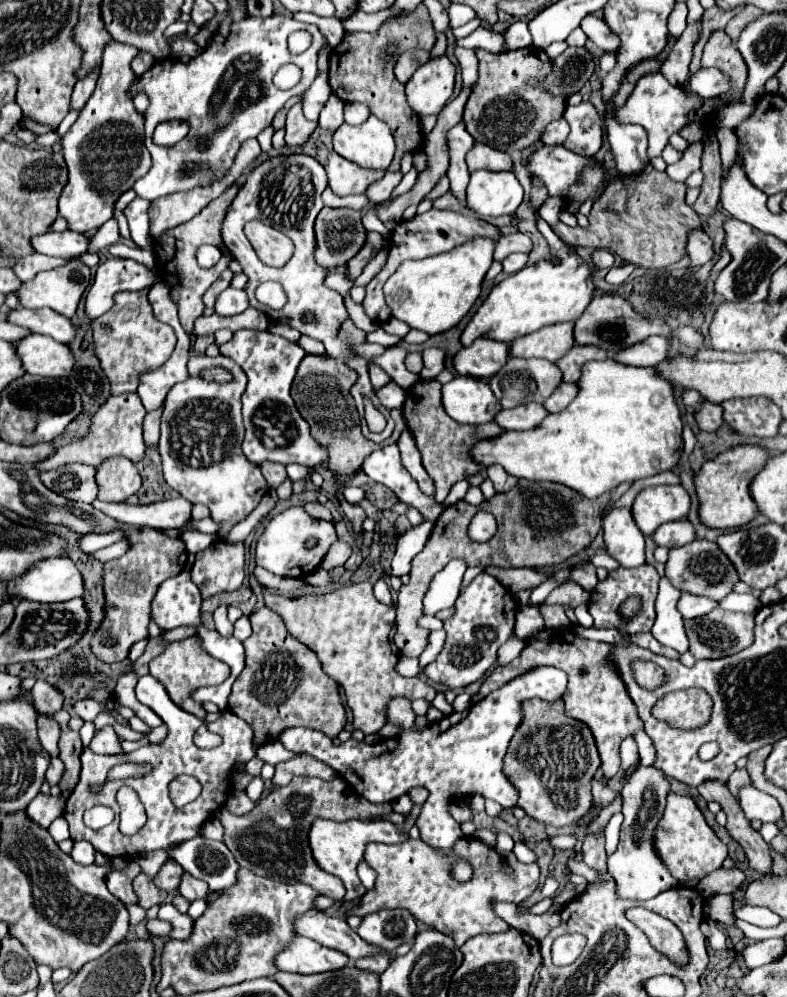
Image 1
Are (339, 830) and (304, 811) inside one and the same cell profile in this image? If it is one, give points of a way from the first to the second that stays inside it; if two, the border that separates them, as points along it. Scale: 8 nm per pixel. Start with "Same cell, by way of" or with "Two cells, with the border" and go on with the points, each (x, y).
Two cells, with the border (344, 885), (339, 877), (330, 875), (318, 867), (308, 845), (308, 831), (317, 818), (333, 819), (334, 821), (373, 819)

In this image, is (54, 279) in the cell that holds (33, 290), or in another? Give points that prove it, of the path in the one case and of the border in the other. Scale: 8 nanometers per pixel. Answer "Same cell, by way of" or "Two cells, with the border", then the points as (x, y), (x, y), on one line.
Same cell, by way of (43, 289)

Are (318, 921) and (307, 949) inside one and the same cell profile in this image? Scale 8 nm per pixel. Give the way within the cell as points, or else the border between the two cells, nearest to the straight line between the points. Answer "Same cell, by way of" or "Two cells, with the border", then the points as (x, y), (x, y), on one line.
Two cells, with the border (297, 934), (313, 939), (320, 943), (320, 945), (324, 945), (324, 947), (338, 950), (352, 961)

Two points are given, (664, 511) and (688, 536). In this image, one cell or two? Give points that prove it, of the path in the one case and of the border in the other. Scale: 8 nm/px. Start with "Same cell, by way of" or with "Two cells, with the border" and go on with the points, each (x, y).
Two cells, with the border (652, 536), (654, 534), (654, 531), (657, 530), (659, 526), (662, 526), (664, 523), (679, 521), (686, 518)

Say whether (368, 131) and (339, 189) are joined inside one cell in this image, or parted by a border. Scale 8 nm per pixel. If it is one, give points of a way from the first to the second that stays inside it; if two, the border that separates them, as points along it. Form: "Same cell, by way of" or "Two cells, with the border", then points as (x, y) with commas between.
Two cells, with the border (333, 152), (336, 152), (340, 157), (344, 157), (344, 159), (348, 159), (348, 161), (357, 163), (360, 167), (387, 170)

